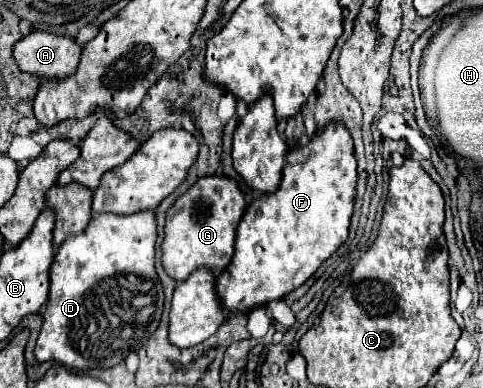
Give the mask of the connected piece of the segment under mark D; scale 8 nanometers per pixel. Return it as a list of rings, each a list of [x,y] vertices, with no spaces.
[[[154,212],[116,216],[92,216],[86,230],[78,236],[66,238],[50,266],[50,294],[44,310],[44,324],[36,342],[34,356],[38,362],[60,362],[74,370],[112,368],[120,364],[130,352],[140,350],[154,334],[164,308],[162,284],[154,270],[156,246],[156,216]]]

